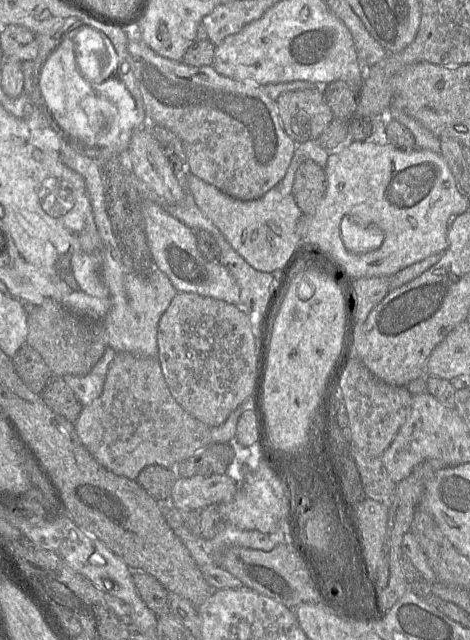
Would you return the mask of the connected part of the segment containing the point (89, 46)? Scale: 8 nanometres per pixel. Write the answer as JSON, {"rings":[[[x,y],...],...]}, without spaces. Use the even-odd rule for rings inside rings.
{"rings":[[[77,28],[74,51],[81,74],[90,82],[99,82],[113,75],[118,57],[110,40],[93,28]]]}

